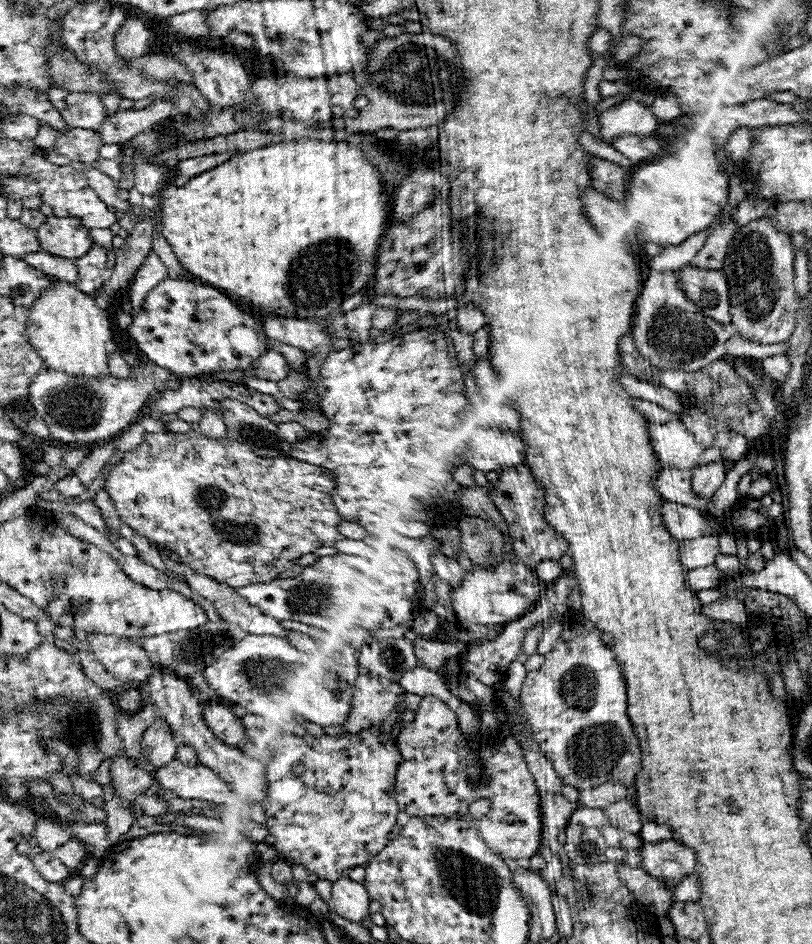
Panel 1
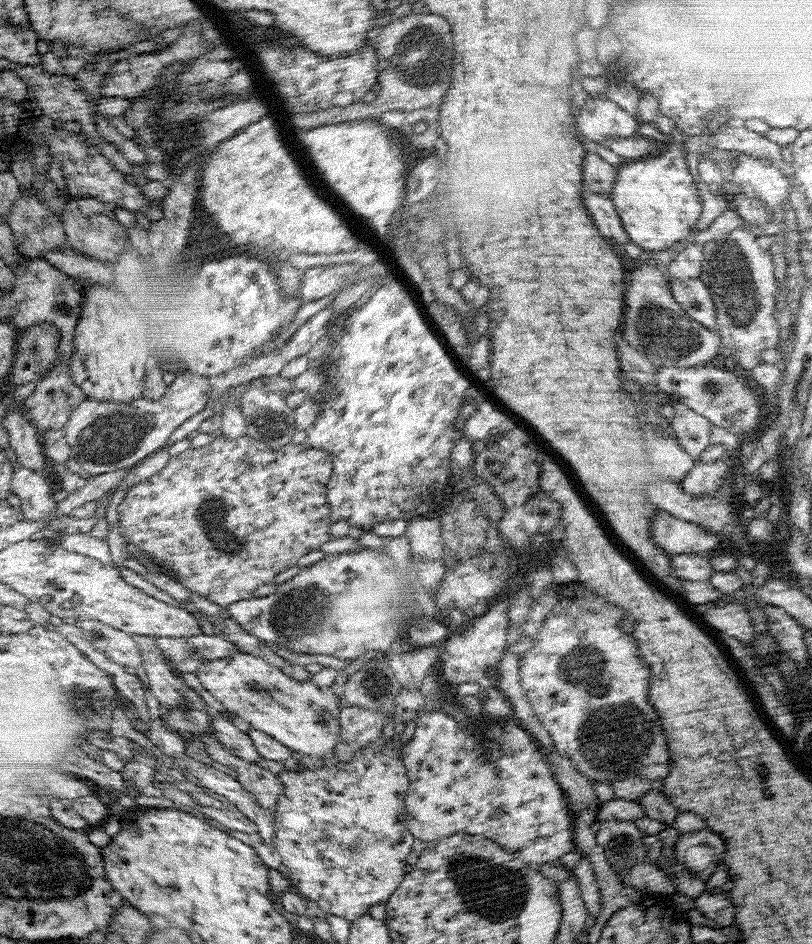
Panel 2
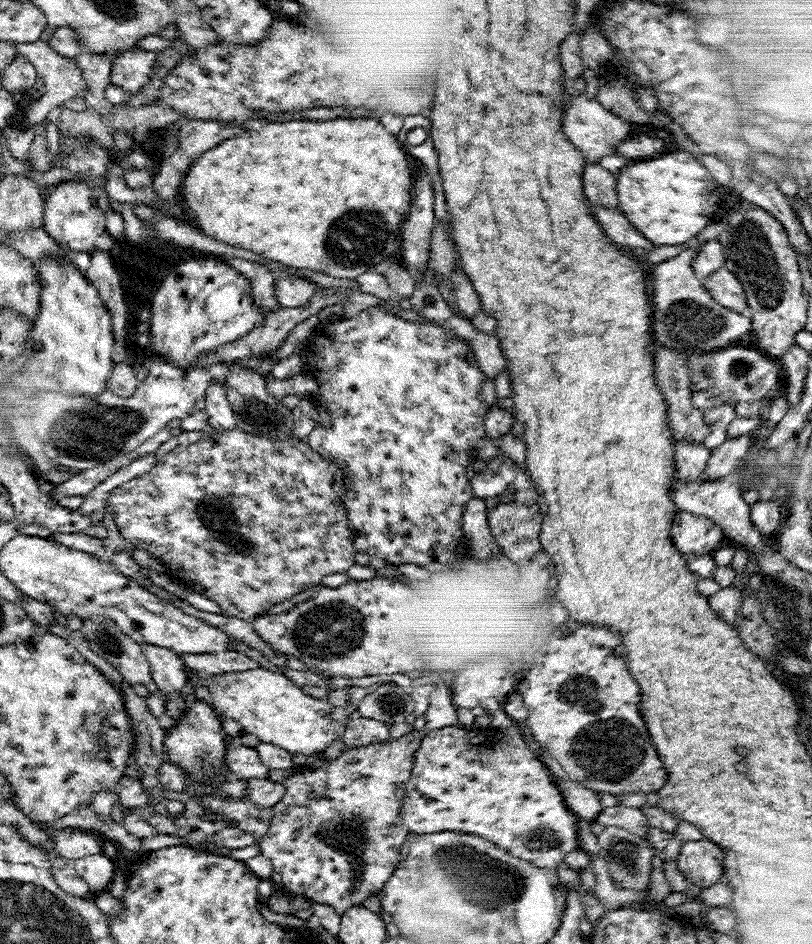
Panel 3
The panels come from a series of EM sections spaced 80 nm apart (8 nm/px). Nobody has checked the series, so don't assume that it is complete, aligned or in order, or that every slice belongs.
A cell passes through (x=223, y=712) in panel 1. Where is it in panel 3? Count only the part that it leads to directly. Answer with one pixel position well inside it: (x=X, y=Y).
(x=244, y=762)

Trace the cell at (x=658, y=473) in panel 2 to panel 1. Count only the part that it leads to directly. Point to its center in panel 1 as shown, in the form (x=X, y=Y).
(x=676, y=448)

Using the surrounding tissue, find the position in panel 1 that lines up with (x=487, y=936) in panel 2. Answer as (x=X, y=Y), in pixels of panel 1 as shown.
(x=463, y=924)

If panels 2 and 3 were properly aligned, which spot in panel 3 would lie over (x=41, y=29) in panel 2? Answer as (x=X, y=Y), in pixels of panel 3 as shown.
(x=50, y=9)

